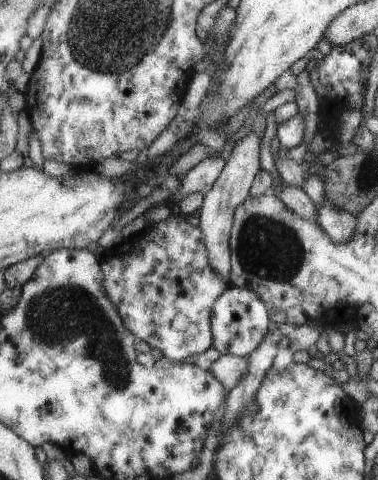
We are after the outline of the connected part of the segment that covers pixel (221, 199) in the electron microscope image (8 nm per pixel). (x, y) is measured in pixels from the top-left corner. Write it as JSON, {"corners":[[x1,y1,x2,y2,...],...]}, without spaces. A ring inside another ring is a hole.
{"corners":[[259,114,252,121,252,130,235,146,232,154,227,160,227,166,223,174,218,178,216,185,210,193,204,196,201,206,200,228,205,235,205,244,208,247,209,262,212,268,231,285,231,275,233,272,232,263,232,241,231,231,234,225,236,210,242,207,250,196,254,178,260,170,260,141,266,126,266,114]]}

